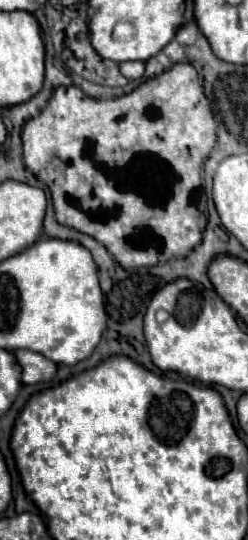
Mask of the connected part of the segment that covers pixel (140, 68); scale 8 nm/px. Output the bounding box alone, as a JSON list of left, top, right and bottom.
[119,61,145,79]

